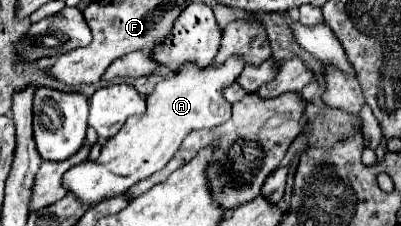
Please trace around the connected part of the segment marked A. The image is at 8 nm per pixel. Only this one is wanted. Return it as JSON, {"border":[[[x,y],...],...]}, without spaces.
{"border":[[[232,56],[222,66],[210,66],[204,70],[194,64],[186,64],[182,72],[156,86],[156,90],[148,96],[148,110],[142,116],[130,116],[118,134],[104,142],[102,152],[94,162],[84,160],[82,164],[72,166],[62,176],[62,186],[82,204],[96,206],[106,198],[124,194],[136,182],[162,170],[190,130],[214,128],[230,118],[232,112],[228,100],[224,98],[224,90],[240,76],[242,68],[244,62],[238,56]]]}

